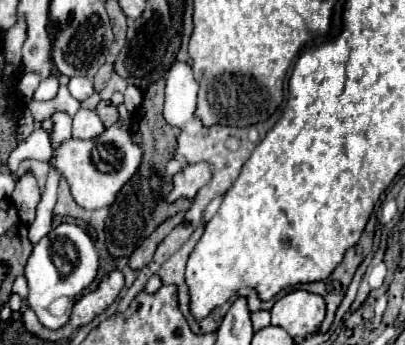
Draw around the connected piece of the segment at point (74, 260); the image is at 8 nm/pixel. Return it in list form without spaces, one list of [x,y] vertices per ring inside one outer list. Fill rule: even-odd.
[[[63,223],[55,227],[41,243],[33,247],[33,253],[25,265],[25,277],[29,281],[29,307],[47,329],[61,329],[71,317],[71,307],[79,295],[83,295],[93,283],[99,269],[97,249],[91,237],[77,225]]]

